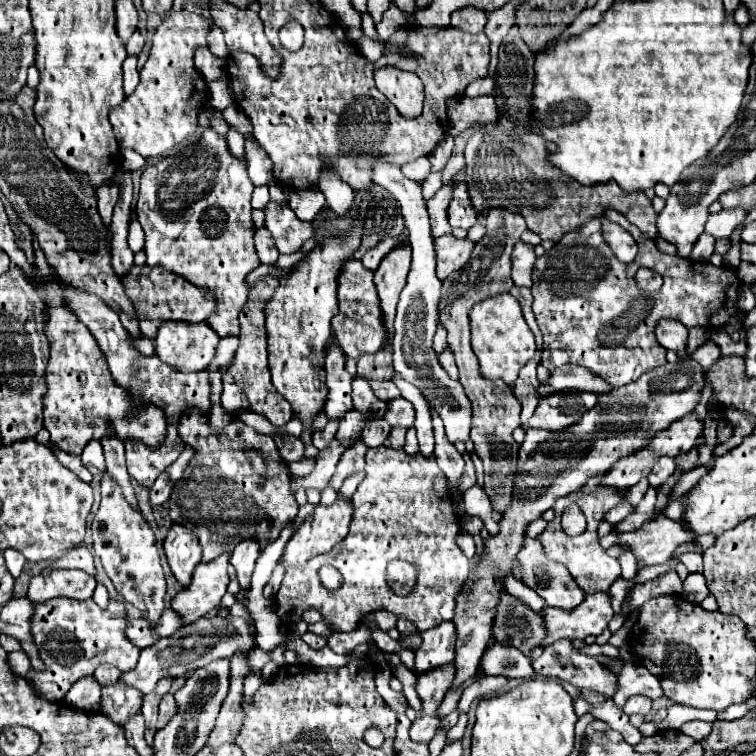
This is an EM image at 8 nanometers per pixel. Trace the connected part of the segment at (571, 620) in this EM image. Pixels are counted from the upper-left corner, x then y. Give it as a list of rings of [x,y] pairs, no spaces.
[[[608,593],[586,595],[584,601],[572,611],[544,607],[538,615],[546,627],[546,637],[540,647],[546,647],[558,639],[586,639],[588,635],[600,635],[612,619],[612,607]]]

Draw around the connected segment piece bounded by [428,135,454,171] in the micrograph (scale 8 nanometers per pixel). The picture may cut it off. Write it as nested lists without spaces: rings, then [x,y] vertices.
[[[446,135],[446,137],[442,139],[442,143],[432,149],[432,153],[428,155],[428,159],[430,159],[430,163],[432,163],[432,171],[444,169],[444,165],[448,163],[448,159],[450,159],[450,155],[452,155],[452,147],[454,147],[454,139],[452,139],[452,135]]]

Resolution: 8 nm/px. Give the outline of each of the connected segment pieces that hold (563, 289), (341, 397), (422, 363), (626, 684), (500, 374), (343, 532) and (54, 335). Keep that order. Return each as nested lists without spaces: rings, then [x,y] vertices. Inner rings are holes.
[[[618,211],[606,213],[608,221],[616,221],[632,233],[638,243],[638,255],[632,263],[622,263],[602,237],[600,219],[590,221],[580,233],[568,233],[536,261],[534,269],[534,317],[544,339],[542,363],[548,371],[564,363],[580,365],[596,377],[604,377],[610,387],[638,381],[650,369],[666,365],[666,349],[656,343],[654,325],[662,317],[672,317],[686,327],[726,327],[738,311],[738,319],[746,313],[736,307],[736,291],[740,279],[734,269],[714,267],[712,263],[692,263],[680,257],[660,253],[654,241],[642,233]],[[638,267],[650,267],[662,275],[664,285],[656,293],[640,291],[634,275]]]
[[[334,345],[326,353],[326,387],[328,397],[324,403],[324,411],[330,419],[342,419],[346,411],[352,409],[352,375],[344,369],[344,351]]]
[[[376,157],[372,161],[372,183],[384,187],[386,191],[396,197],[396,201],[402,207],[402,215],[406,221],[406,227],[410,229],[410,245],[412,245],[412,269],[408,273],[408,283],[400,295],[398,303],[398,313],[394,321],[394,341],[392,341],[392,353],[394,353],[394,369],[400,373],[402,379],[410,381],[416,385],[426,399],[430,399],[444,425],[446,425],[446,435],[450,441],[462,439],[468,441],[470,435],[470,405],[468,397],[464,397],[464,389],[460,389],[460,381],[452,381],[444,371],[436,371],[438,357],[432,351],[432,337],[438,329],[436,317],[438,317],[438,301],[440,301],[440,285],[442,281],[436,277],[436,253],[434,253],[434,241],[428,229],[428,213],[426,213],[426,203],[422,199],[422,187],[416,181],[410,181],[402,175],[398,165],[386,163],[382,157]]]
[[[624,661],[624,667],[618,673],[618,689],[613,701],[622,710],[632,695],[646,695],[652,700],[664,696],[658,677],[654,677],[644,665],[636,665],[636,661]]]
[[[498,293],[482,303],[476,303],[470,311],[470,345],[480,363],[480,373],[486,379],[502,379],[506,385],[514,385],[518,371],[534,357],[536,343],[530,327],[522,317],[518,301],[510,293]]]
[[[338,499],[332,505],[322,505],[318,503],[312,511],[310,517],[304,519],[304,523],[298,527],[298,531],[292,535],[292,539],[288,541],[284,553],[282,553],[282,563],[288,565],[304,565],[310,557],[320,555],[320,553],[328,553],[336,543],[340,543],[346,535],[348,535],[348,527],[354,515],[354,507],[350,499]]]
[[[32,235],[32,245],[34,245],[34,255],[36,255],[36,261],[34,261],[34,273],[30,275],[30,283],[40,287],[40,297],[46,305],[46,337],[48,337],[48,345],[50,345],[50,359],[48,359],[48,365],[46,365],[46,387],[48,391],[44,393],[44,427],[50,431],[50,441],[70,453],[70,455],[82,455],[82,449],[86,447],[86,443],[90,439],[100,439],[104,433],[108,433],[108,429],[116,429],[116,433],[120,435],[120,439],[126,439],[126,437],[134,437],[134,439],[140,439],[142,443],[146,445],[160,445],[160,441],[164,441],[164,435],[166,435],[166,421],[164,421],[164,413],[160,413],[158,407],[154,405],[148,405],[142,413],[130,413],[132,411],[132,399],[130,395],[118,387],[108,371],[108,365],[106,365],[106,359],[104,355],[100,353],[100,347],[96,345],[96,339],[92,337],[92,333],[88,329],[84,329],[84,323],[78,321],[78,317],[66,309],[66,297],[60,289],[60,283],[54,275],[54,271],[50,269],[38,241],[36,241],[36,235]]]

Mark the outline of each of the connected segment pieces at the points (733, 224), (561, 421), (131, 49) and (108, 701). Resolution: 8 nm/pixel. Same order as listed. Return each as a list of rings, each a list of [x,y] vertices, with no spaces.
[[[722,209],[720,213],[708,217],[706,233],[714,235],[716,239],[730,237],[744,223],[746,215],[748,215],[746,209]]]
[[[542,399],[532,415],[532,419],[528,421],[528,427],[534,429],[548,429],[548,431],[558,431],[570,425],[570,417],[566,417],[560,409],[550,407],[548,399]]]
[[[136,31],[136,33],[126,41],[126,51],[128,51],[128,55],[140,55],[142,47],[144,47],[144,39],[142,39],[142,35]]]
[[[124,683],[102,687],[100,711],[112,721],[124,725],[128,717],[140,713],[140,707],[142,707],[142,693],[138,689],[132,689]]]

